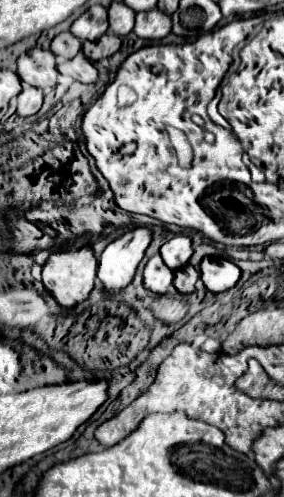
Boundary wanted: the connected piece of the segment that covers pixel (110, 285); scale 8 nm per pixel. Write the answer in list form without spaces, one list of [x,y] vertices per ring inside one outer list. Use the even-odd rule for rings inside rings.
[[[136,226],[110,242],[100,254],[98,278],[106,290],[124,288],[132,282],[138,264],[142,262],[152,242],[152,228]]]

